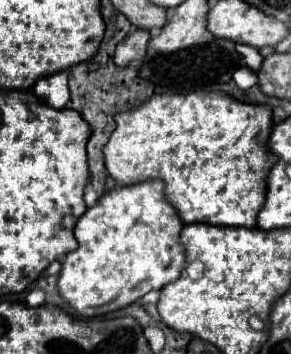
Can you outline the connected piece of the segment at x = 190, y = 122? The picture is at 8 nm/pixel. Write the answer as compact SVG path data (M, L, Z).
M170 92L170 94L154 94L144 104L130 108L126 112L118 112L114 116L114 120L116 120L116 130L112 132L108 144L102 148L102 154L104 154L104 164L106 164L108 174L120 186L132 186L132 184L140 184L146 180L162 180L166 186L166 200L170 200L170 204L176 208L180 220L184 224L204 222L204 224L212 224L212 226L244 226L244 228L256 226L256 214L264 206L264 198L266 198L264 176L270 170L270 166L274 164L274 156L270 154L270 158L268 158L268 150L266 150L266 142L268 142L268 136L272 130L272 112L268 106L242 104L242 102L234 100L232 96L228 96L226 92L188 92L188 94Z

